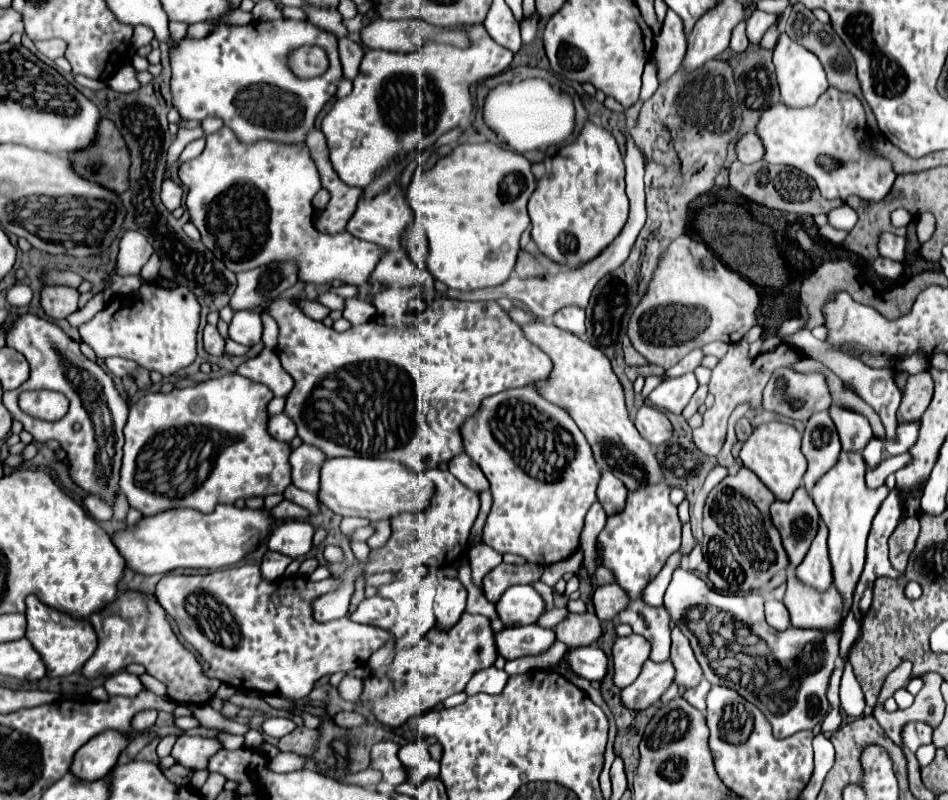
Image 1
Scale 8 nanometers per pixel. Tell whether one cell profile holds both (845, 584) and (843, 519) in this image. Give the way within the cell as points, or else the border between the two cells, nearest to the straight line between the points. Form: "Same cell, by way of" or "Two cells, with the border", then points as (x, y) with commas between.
Same cell, by way of (844, 567)

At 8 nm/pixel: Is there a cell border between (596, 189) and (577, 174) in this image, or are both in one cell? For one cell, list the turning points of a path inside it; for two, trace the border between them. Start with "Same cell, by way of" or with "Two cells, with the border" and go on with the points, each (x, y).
Same cell, by way of (588, 181)

